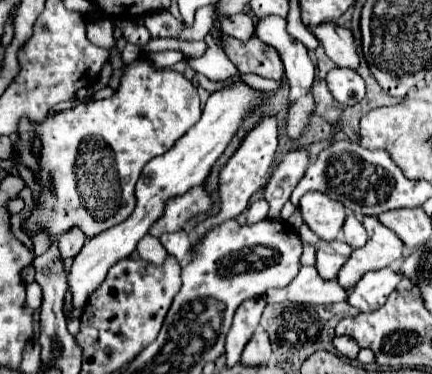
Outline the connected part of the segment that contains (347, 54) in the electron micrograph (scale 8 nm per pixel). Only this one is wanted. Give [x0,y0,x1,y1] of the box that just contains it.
[312,23,360,69]

